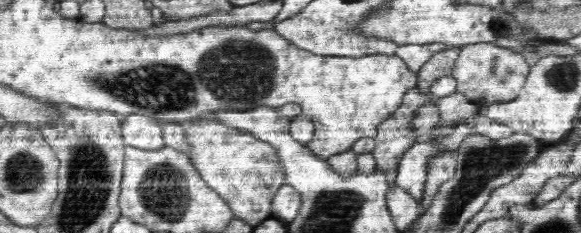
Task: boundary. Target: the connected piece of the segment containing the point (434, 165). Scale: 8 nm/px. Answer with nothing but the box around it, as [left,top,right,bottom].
[420,146,460,217]

